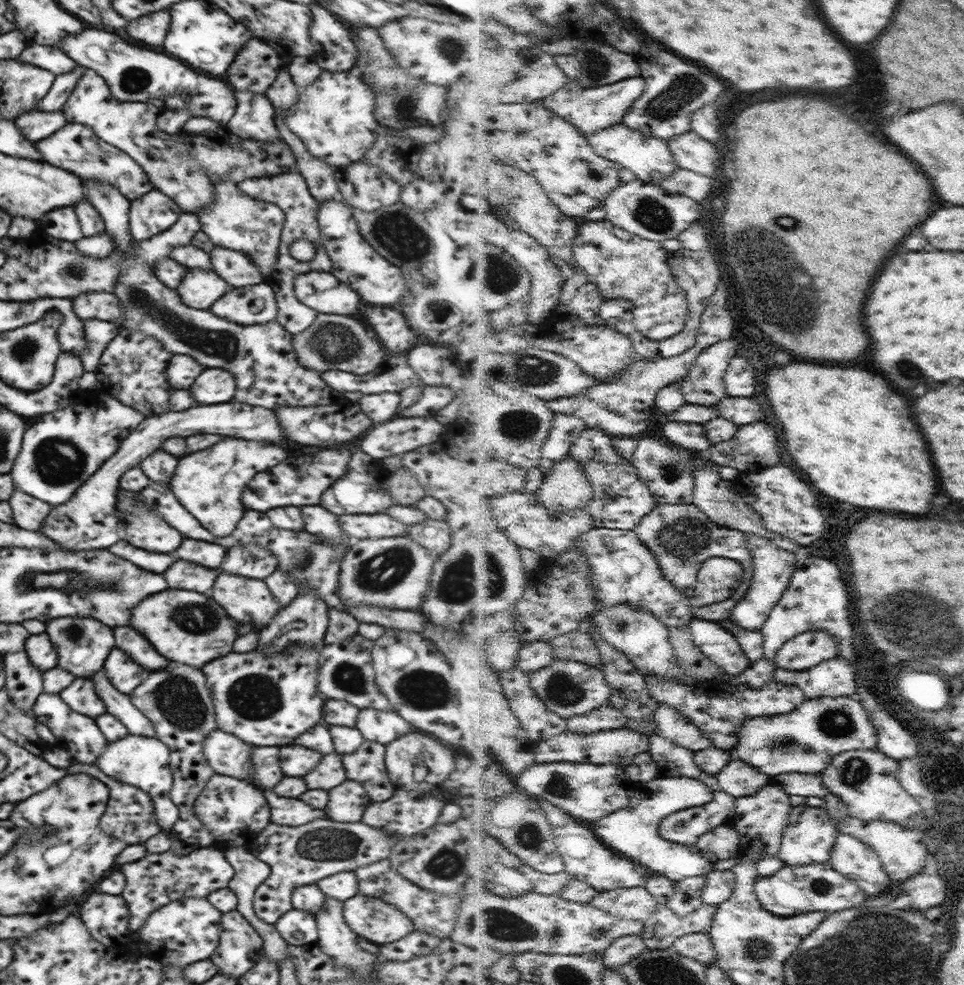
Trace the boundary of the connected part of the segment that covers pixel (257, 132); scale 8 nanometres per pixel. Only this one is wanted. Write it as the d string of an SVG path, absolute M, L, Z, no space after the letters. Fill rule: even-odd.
M235 89L234 96L237 106L236 112L226 124L229 132L244 140L256 140L264 144L282 139L275 123L275 106L268 97Z

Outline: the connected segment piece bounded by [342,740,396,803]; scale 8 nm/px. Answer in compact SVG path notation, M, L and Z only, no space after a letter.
M364 740L352 752L342 755L342 765L348 780L358 782L372 802L384 802L395 794L384 762L385 745Z

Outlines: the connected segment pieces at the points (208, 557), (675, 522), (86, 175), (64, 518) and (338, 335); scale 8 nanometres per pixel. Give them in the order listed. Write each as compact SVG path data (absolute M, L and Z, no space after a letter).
M184 538L184 542L178 546L176 554L182 560L196 562L196 564L202 564L206 568L218 568L226 550L218 544L210 544L210 542L204 542L204 540Z
M696 503L659 504L646 516L636 531L658 555L666 577L673 580L682 593L690 598L696 596L696 585L702 565L713 556L734 558L744 563L747 570L747 574L744 574L747 582L745 588L752 588L754 584L756 565L754 565L754 553L750 549L750 533L716 524Z
M68 123L58 132L46 139L34 142L36 149L43 155L43 161L63 170L74 172L81 180L94 179L97 182L108 182L118 188L124 197L132 202L145 196L155 187L146 172L126 152L104 142L92 129L83 124Z
M236 400L220 404L194 405L183 411L168 411L145 417L136 430L119 445L114 456L111 456L92 476L78 487L72 498L54 506L48 518L44 520L40 532L44 532L52 542L69 551L87 551L110 548L120 541L118 535L118 514L116 503L121 476L130 468L139 464L154 450L162 446L162 440L194 434L226 434L244 440L262 440L262 442L284 442L284 436L278 428L278 420L274 412L264 407L239 403Z
M319 313L310 327L300 334L292 336L292 347L300 365L318 372L343 370L357 375L376 370L389 362L382 343L368 336L370 332L357 319L344 315L325 315Z

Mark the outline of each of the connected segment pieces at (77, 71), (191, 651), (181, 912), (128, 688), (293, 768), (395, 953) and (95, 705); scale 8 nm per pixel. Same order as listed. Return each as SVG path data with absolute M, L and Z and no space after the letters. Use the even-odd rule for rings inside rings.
M78 65L76 68L72 68L70 72L56 75L48 94L37 104L38 111L62 111L62 106L66 104L66 100L68 100L70 93L74 90L78 79L82 77L84 70L86 70L85 67Z
M168 588L156 596L148 596L148 600L138 602L132 610L130 625L148 638L148 642L162 657L198 669L231 654L236 638L239 638L226 609L208 594L204 596L200 592L187 590Z
M206 897L183 898L152 912L137 935L148 945L148 956L165 966L186 965L208 959L219 944L223 913Z
M115 647L106 658L103 673L122 694L132 694L144 679L146 670Z
M300 744L298 746L286 745L280 748L280 764L286 776L304 776L311 772L323 757L320 752L306 750Z
M411 932L396 942L378 945L379 956L392 961L406 961L414 956L430 954L438 946L436 936L428 936L422 932Z
M77 677L67 688L62 689L59 695L71 710L94 720L107 714L106 706L88 678Z

